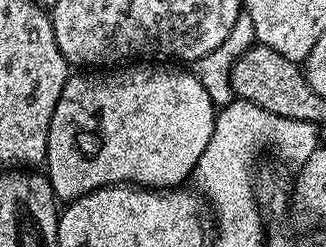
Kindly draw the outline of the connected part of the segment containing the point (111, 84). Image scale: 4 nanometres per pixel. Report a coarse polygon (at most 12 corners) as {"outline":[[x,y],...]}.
{"outline":[[195,71],[69,75],[57,201],[185,183],[218,108]]}

